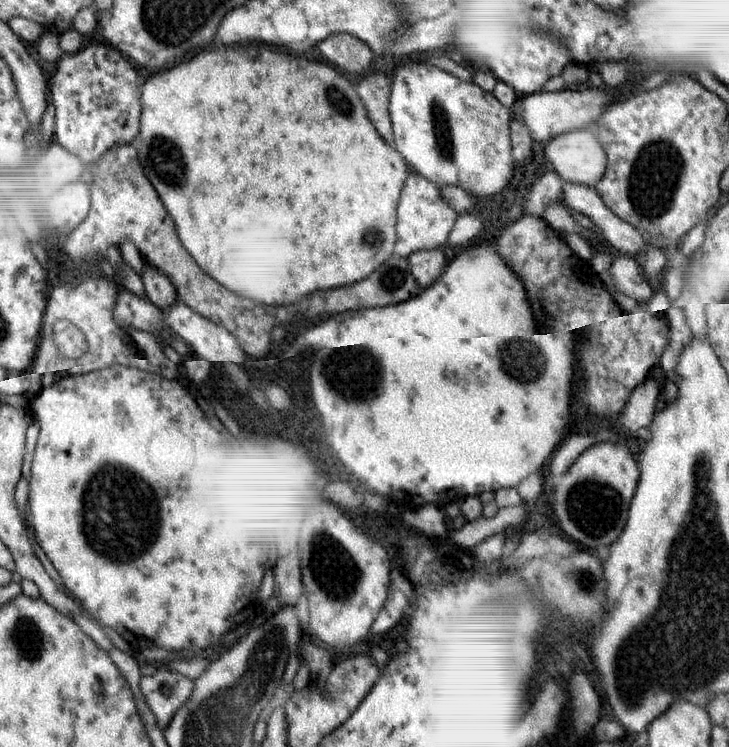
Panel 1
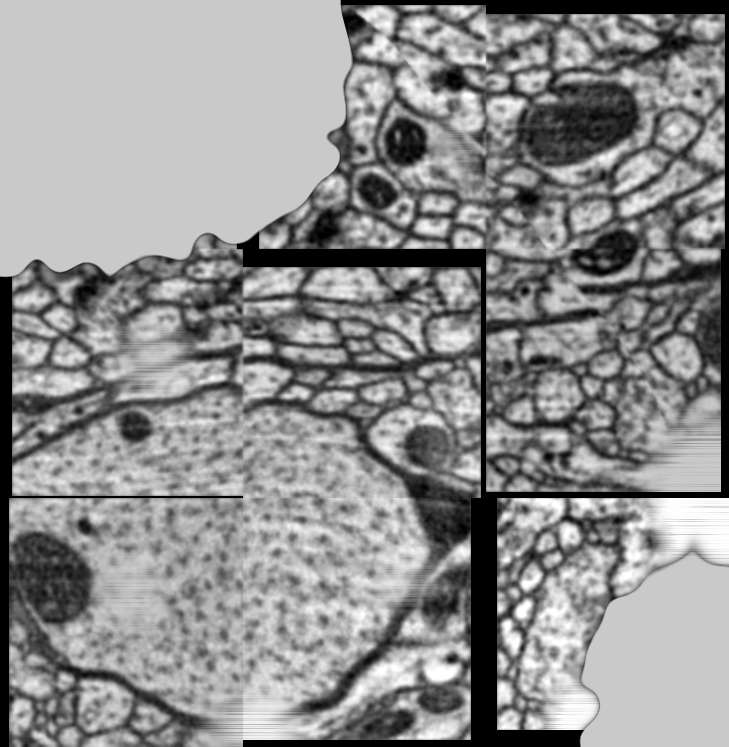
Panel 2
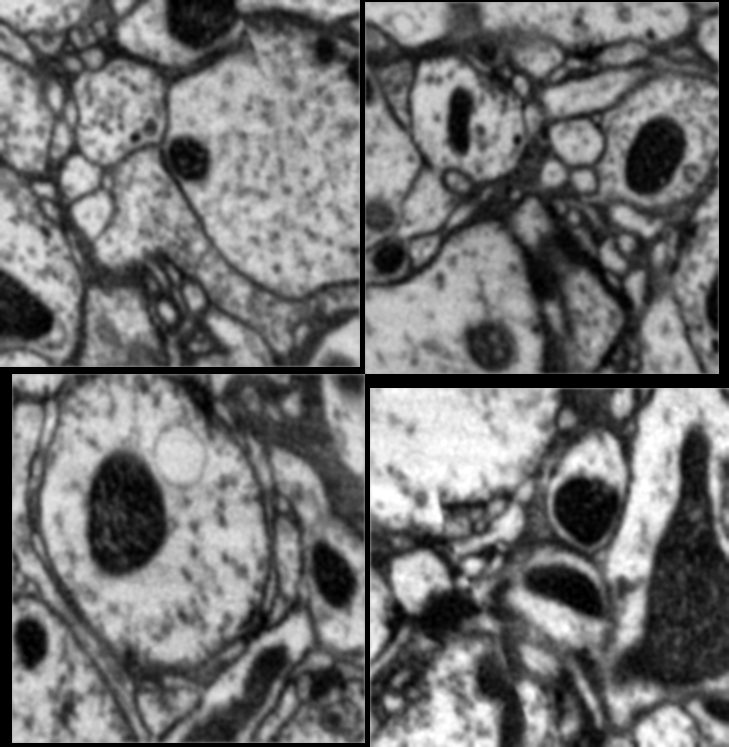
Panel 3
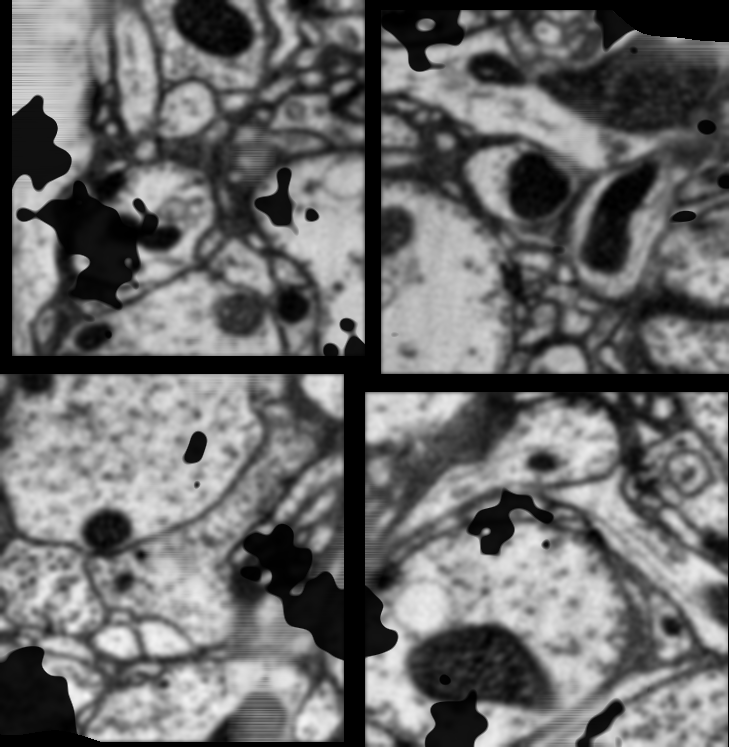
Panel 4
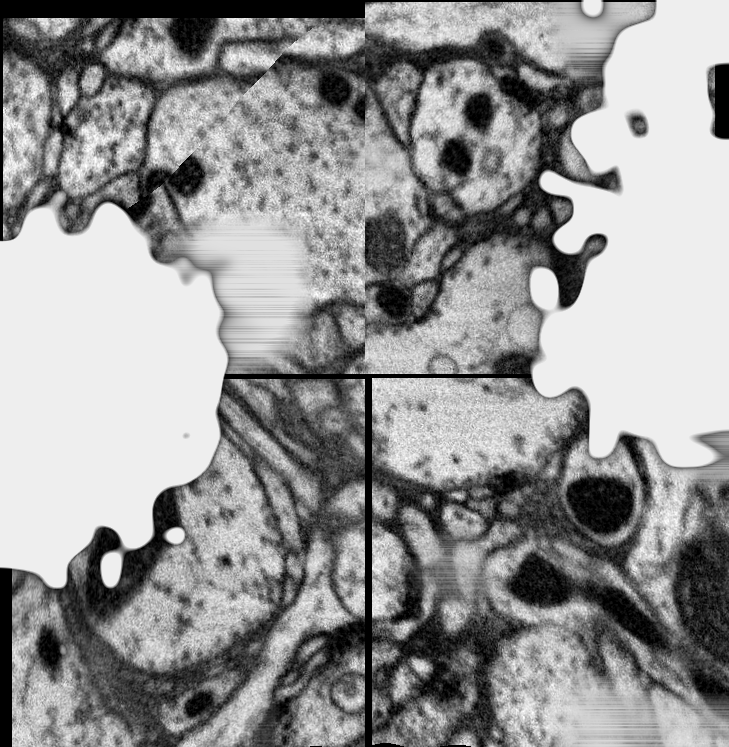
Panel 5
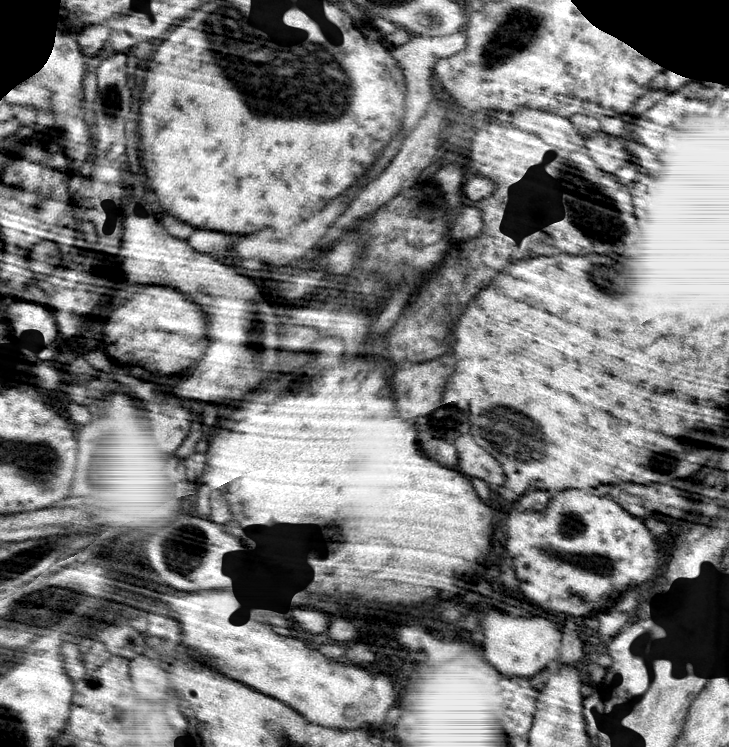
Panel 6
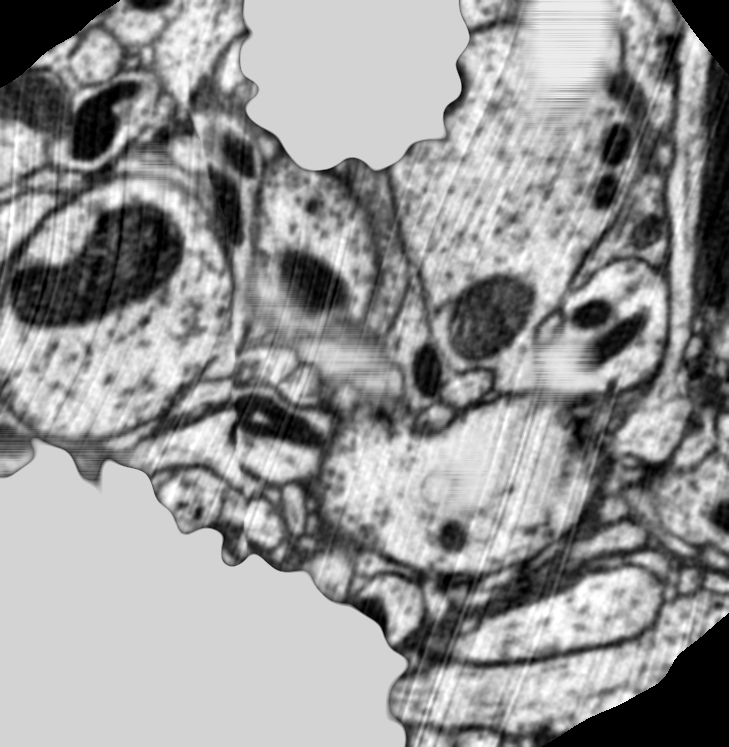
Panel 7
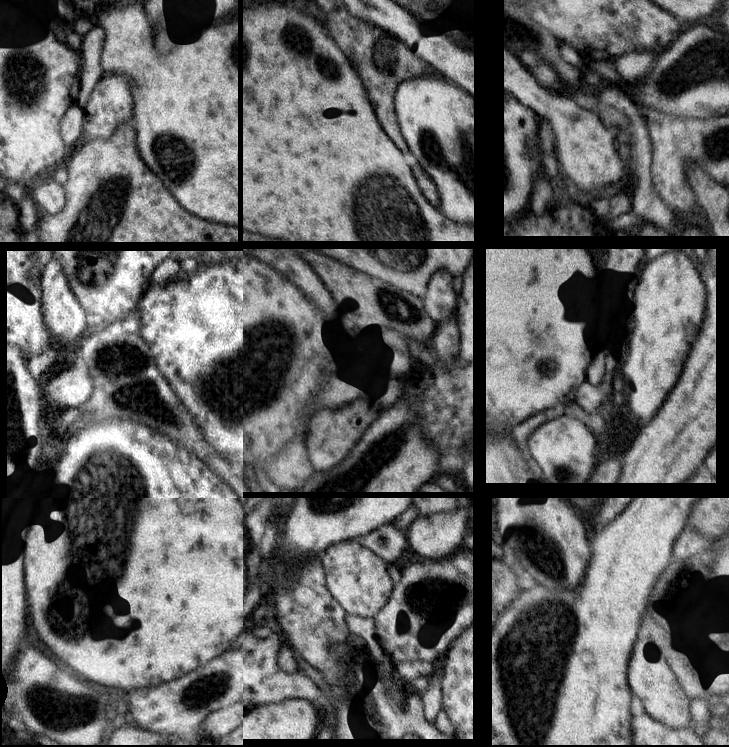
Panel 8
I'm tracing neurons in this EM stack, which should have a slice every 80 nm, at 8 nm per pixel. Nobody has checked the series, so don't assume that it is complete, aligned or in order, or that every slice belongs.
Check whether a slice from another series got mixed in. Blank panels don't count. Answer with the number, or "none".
2

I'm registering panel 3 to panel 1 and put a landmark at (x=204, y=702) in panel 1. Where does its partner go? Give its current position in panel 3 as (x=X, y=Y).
(x=197, y=714)

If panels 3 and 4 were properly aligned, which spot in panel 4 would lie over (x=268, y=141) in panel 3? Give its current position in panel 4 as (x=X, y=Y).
(x=98, y=449)

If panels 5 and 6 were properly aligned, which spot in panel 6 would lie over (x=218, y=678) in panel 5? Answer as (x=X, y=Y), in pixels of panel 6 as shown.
(x=124, y=119)

